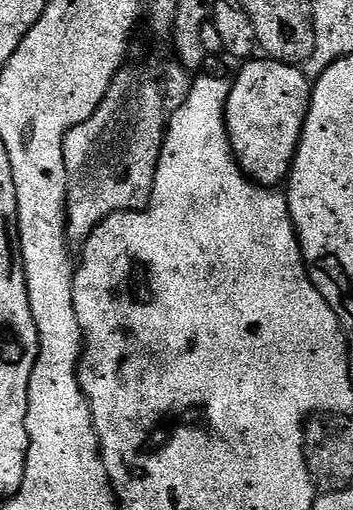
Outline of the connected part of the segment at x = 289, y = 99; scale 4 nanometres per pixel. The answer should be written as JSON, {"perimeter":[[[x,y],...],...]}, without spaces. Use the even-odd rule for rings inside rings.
{"perimeter":[[[257,56],[246,61],[245,66],[232,79],[229,99],[226,102],[225,127],[229,130],[229,146],[241,165],[245,177],[266,188],[277,188],[289,177],[293,169],[293,157],[301,143],[301,129],[305,127],[305,114],[309,111],[311,82],[304,69],[289,66],[286,62],[274,62],[268,56]]]}

